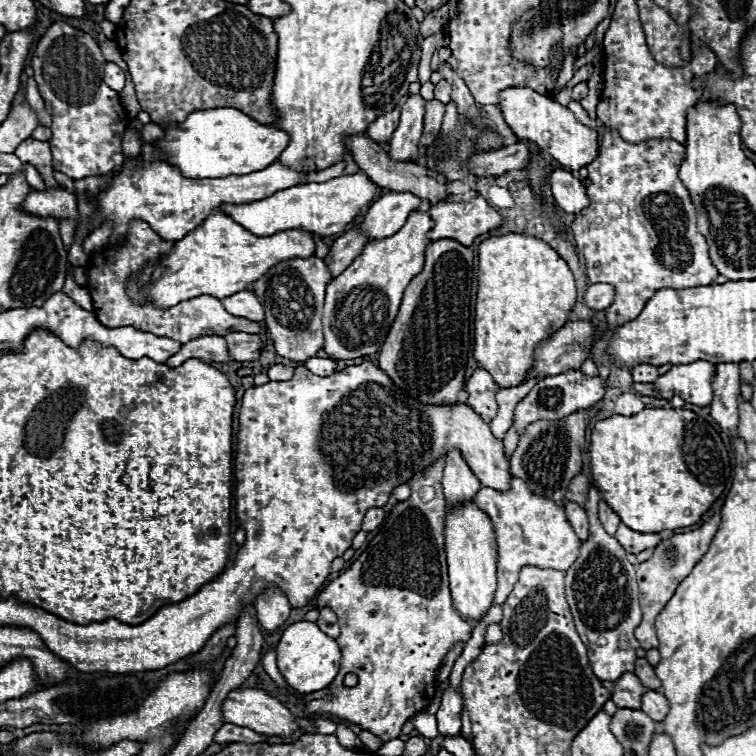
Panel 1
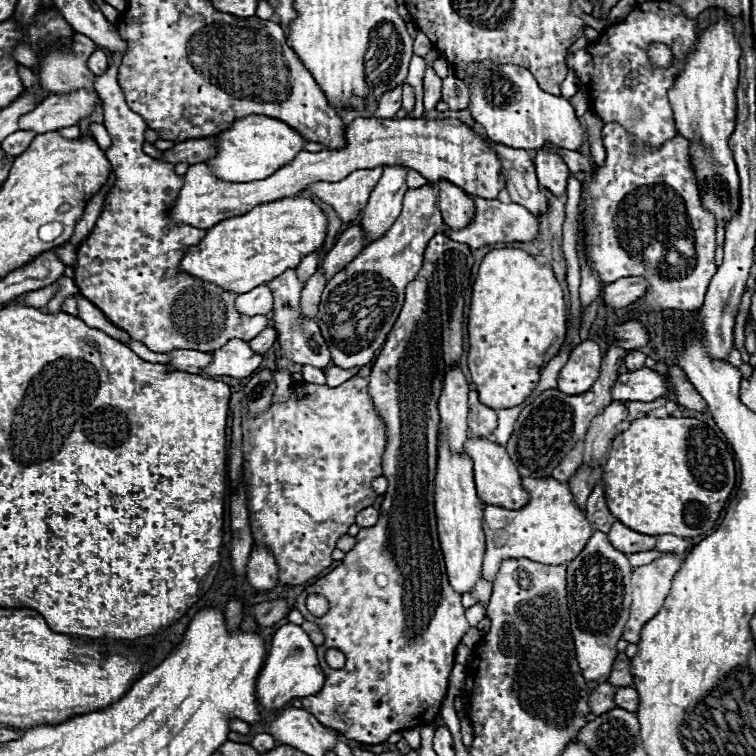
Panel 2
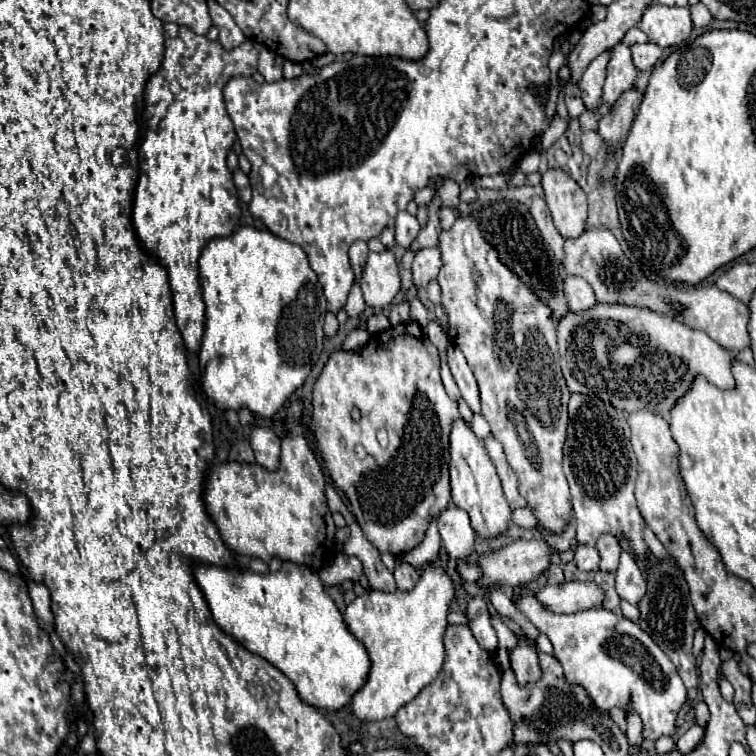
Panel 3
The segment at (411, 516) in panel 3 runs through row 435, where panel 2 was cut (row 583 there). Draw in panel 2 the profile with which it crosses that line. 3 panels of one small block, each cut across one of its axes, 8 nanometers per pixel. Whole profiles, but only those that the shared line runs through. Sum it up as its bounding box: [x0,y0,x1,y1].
[296,234,472,744]

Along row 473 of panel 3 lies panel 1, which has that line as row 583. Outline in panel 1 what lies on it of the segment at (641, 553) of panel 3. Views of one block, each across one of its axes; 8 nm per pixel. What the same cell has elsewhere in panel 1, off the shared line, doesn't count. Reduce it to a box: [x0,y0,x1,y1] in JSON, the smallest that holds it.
[564,484,642,682]

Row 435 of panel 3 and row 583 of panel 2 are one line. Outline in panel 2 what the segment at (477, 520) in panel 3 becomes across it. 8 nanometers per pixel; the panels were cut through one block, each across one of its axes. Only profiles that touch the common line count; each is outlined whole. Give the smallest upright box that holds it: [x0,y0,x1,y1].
[434,434,486,592]

